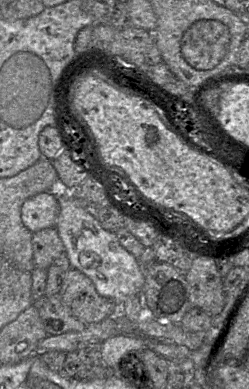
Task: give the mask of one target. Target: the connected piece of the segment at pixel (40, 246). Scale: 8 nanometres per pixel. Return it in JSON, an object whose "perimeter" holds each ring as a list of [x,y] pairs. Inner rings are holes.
{"perimeter":[[[47,227],[34,232],[32,249],[34,265],[42,269],[47,269],[64,253],[64,245],[55,227]]]}

